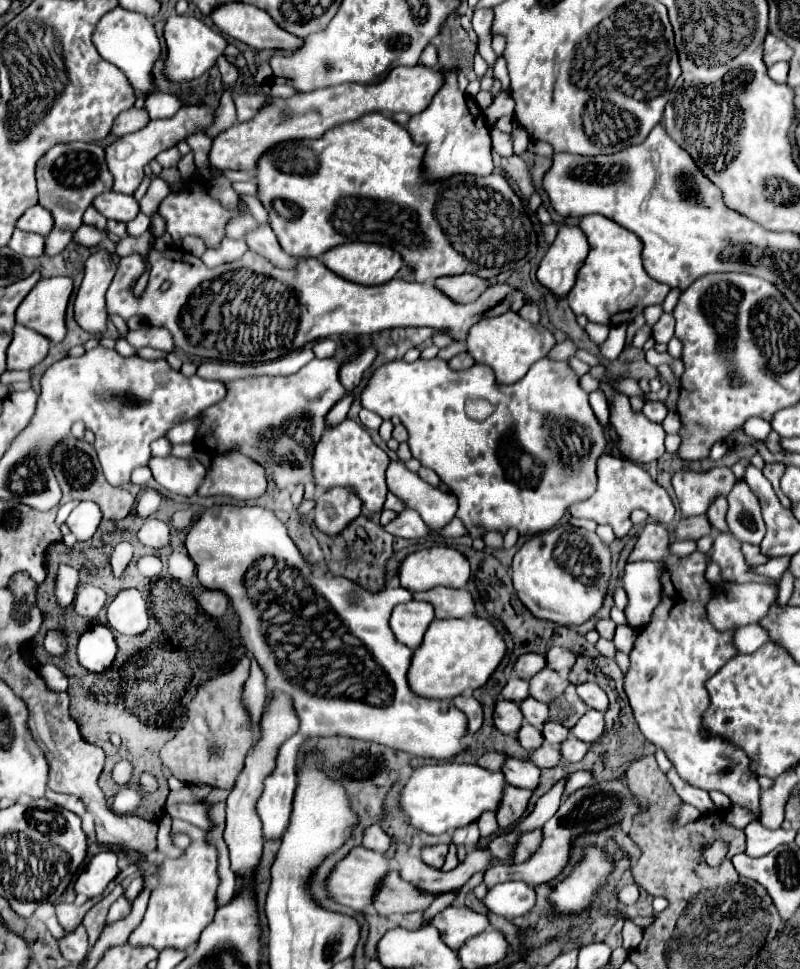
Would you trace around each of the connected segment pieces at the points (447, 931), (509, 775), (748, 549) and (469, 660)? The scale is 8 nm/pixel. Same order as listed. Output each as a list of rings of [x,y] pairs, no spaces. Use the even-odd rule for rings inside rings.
[[[447,906],[433,918],[431,924],[441,932],[441,940],[453,950],[459,950],[469,938],[485,932],[491,926],[485,914],[479,914],[467,906]]]
[[[509,758],[503,764],[503,774],[507,784],[517,786],[517,788],[527,788],[527,790],[535,790],[539,786],[539,776],[541,770],[527,762],[527,760],[517,760],[517,758]]]
[[[743,544],[743,556],[745,556],[747,564],[753,564],[753,566],[767,562],[767,558],[759,552],[759,546],[755,546],[755,544]]]
[[[465,616],[451,620],[433,620],[425,632],[423,644],[415,650],[409,668],[409,684],[419,696],[451,700],[485,686],[505,658],[505,652],[507,644],[503,636],[487,618]]]

